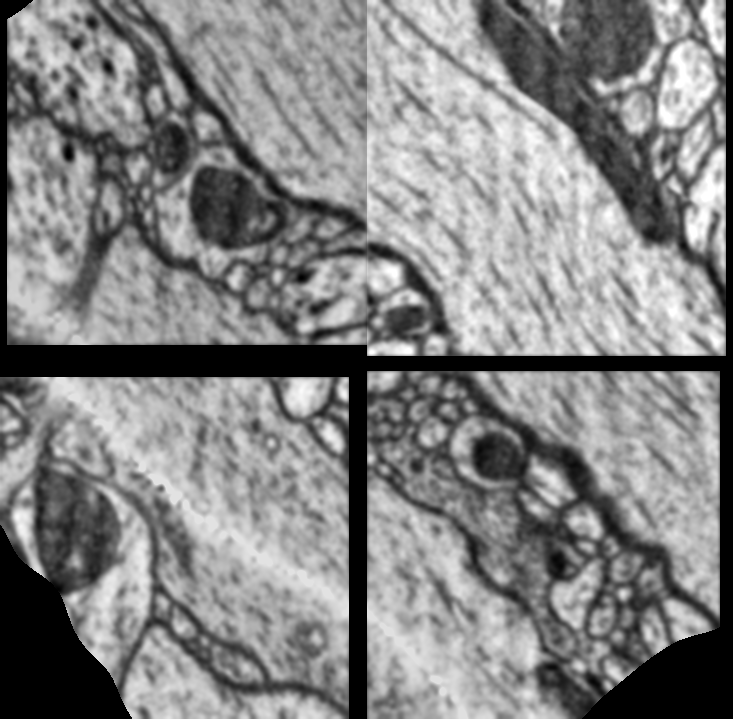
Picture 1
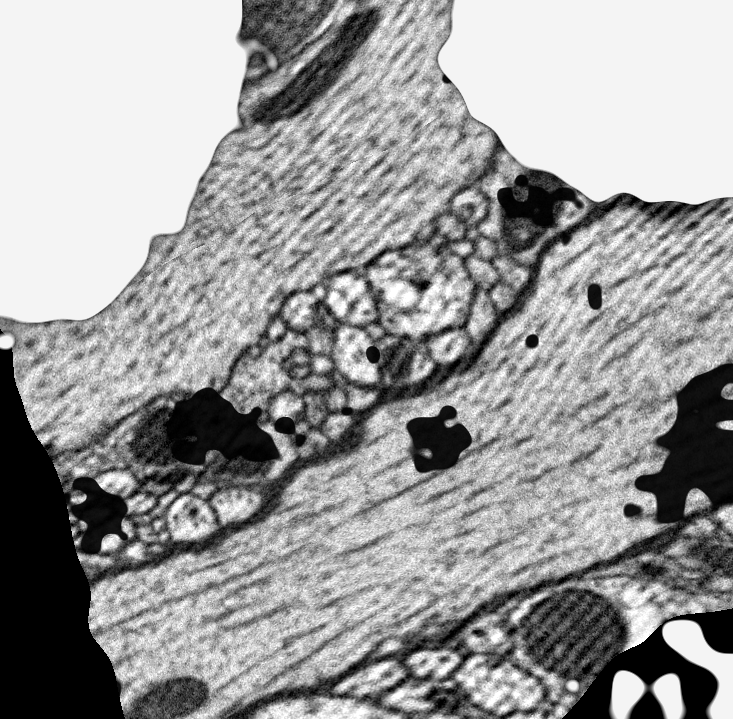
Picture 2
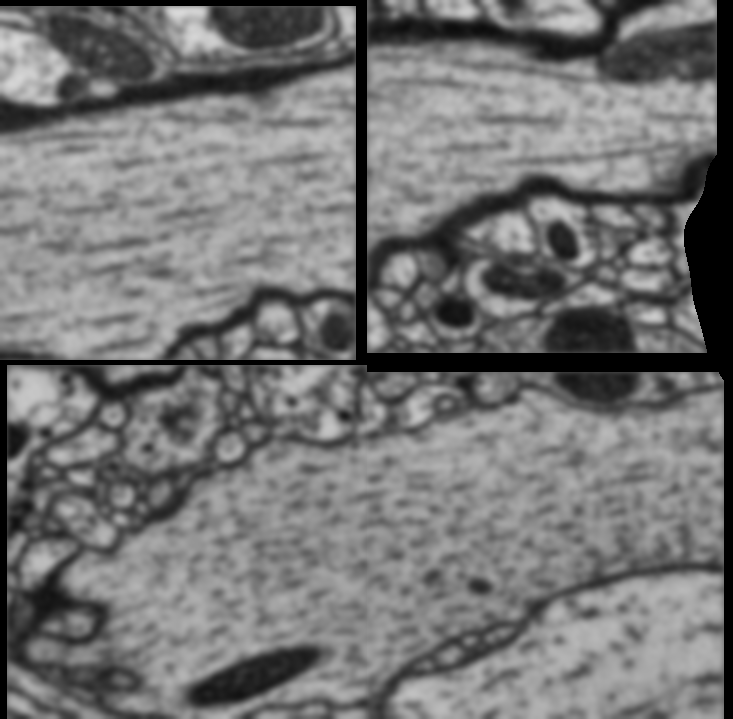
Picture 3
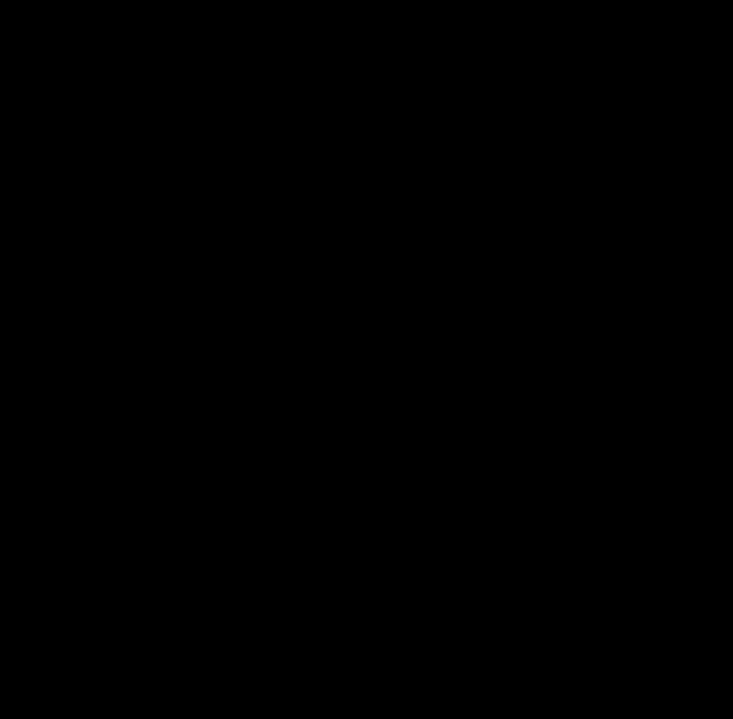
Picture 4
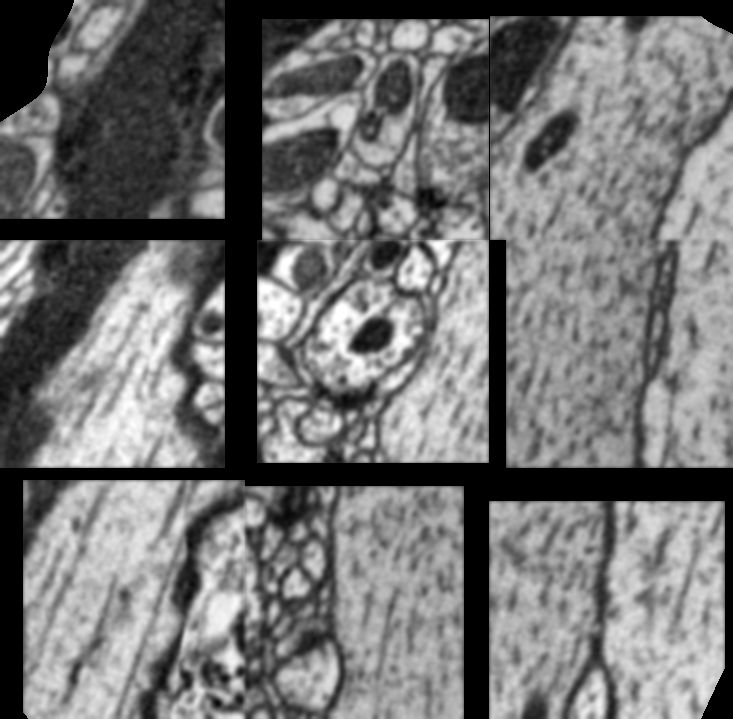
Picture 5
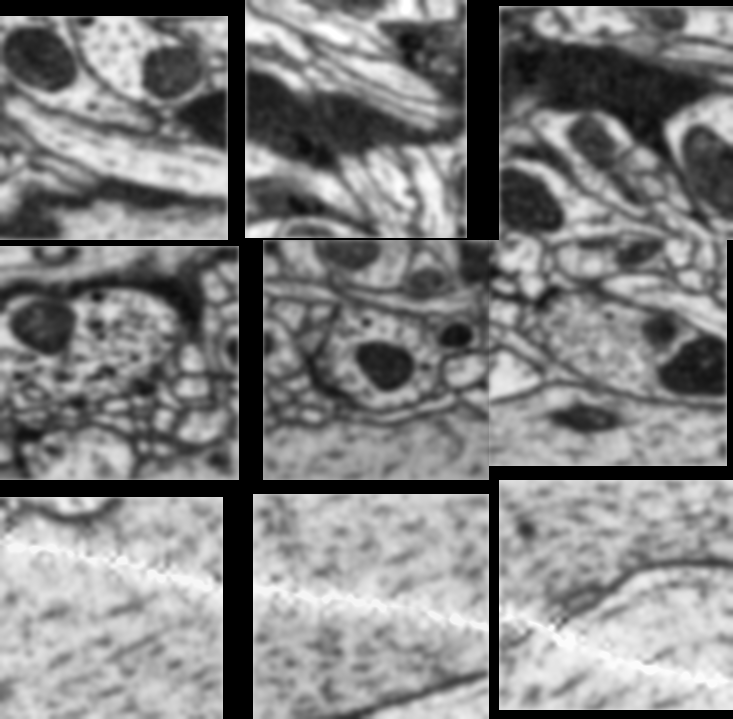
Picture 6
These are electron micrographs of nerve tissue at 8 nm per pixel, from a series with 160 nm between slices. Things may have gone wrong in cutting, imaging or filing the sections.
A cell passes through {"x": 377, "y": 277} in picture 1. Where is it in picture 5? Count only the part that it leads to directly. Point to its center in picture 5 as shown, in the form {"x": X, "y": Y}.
{"x": 267, "y": 311}

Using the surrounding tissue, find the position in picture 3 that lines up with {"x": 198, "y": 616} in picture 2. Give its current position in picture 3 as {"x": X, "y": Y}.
{"x": 577, "y": 133}

